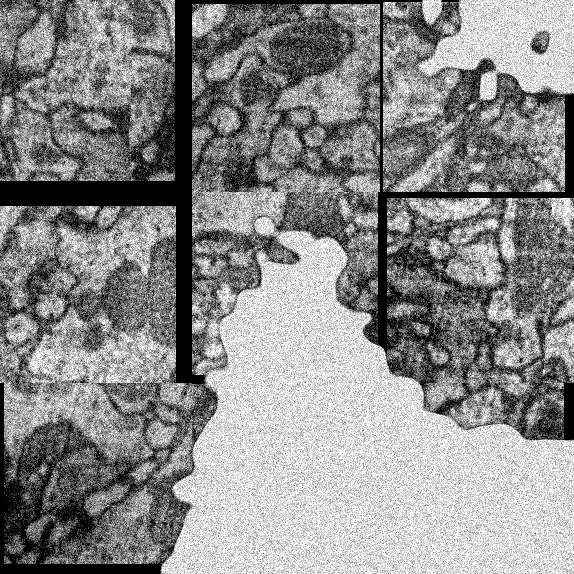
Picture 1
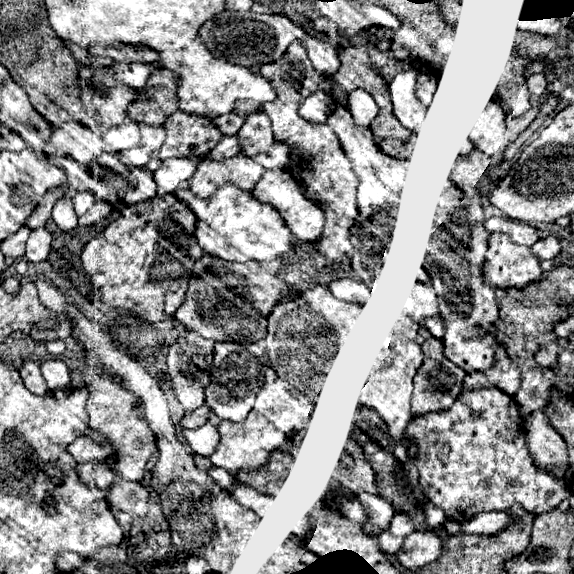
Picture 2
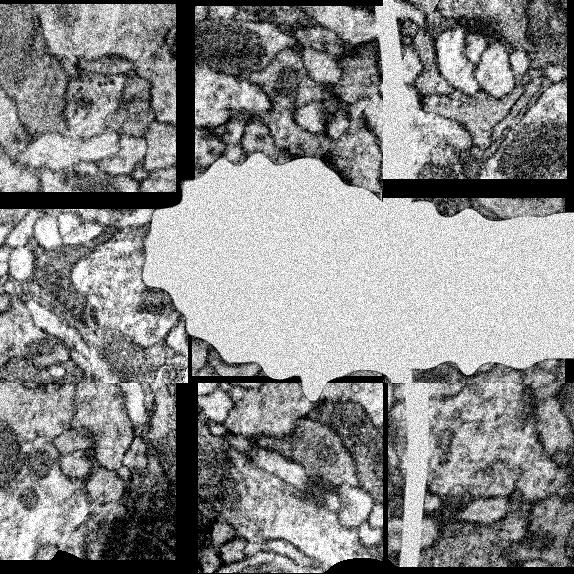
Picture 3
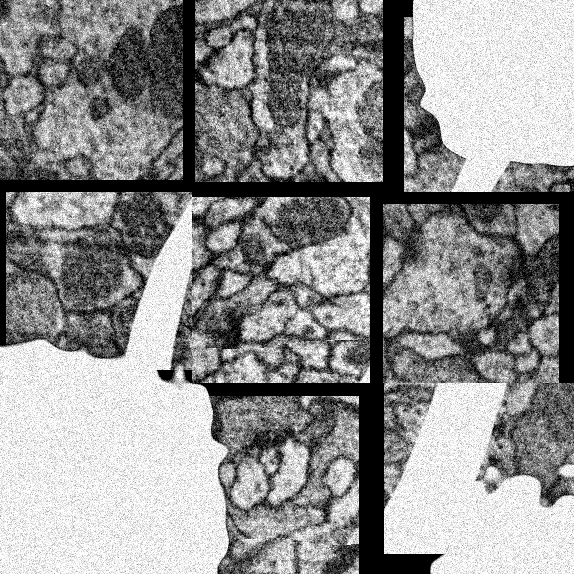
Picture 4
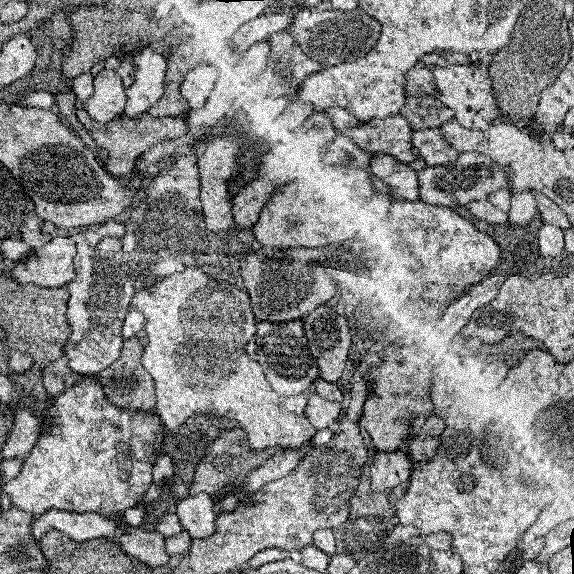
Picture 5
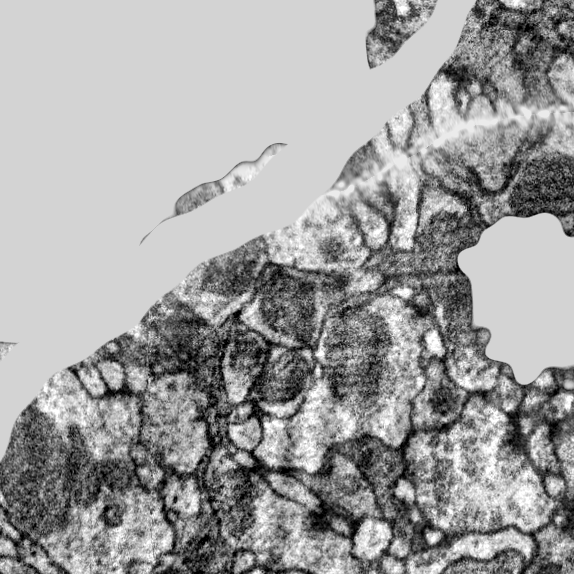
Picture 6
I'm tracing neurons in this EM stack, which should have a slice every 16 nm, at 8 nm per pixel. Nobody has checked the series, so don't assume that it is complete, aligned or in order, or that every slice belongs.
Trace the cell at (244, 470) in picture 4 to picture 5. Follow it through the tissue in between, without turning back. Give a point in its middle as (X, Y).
(107, 103)

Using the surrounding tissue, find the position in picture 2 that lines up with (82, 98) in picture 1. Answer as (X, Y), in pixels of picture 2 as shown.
(501, 498)

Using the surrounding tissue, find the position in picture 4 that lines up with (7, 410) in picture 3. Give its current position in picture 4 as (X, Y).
(127, 19)

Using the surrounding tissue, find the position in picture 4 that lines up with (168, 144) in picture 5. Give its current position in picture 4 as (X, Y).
(309, 532)

